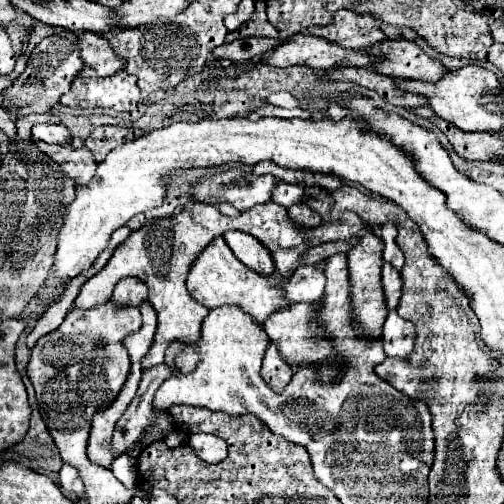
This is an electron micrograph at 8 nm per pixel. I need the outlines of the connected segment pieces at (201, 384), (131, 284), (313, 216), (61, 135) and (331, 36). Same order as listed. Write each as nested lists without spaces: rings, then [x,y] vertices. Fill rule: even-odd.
[[[237,306],[213,308],[202,324],[201,336],[195,344],[183,340],[173,340],[165,352],[165,364],[173,369],[173,374],[161,384],[154,396],[154,406],[183,404],[203,406],[209,410],[227,412],[231,416],[255,414],[259,420],[283,420],[285,392],[275,394],[259,376],[261,360],[267,346],[271,344],[263,326],[255,318],[245,314]],[[195,348],[199,362],[193,372],[181,374],[175,366],[175,358],[185,350]]]
[[[125,278],[121,280],[115,290],[111,300],[115,304],[133,304],[133,306],[141,306],[141,302],[147,298],[147,286],[137,280],[137,278]]]
[[[295,204],[289,208],[289,216],[301,224],[301,226],[307,226],[307,228],[313,228],[319,224],[319,214],[317,212],[311,212],[305,204]]]
[[[37,124],[37,126],[33,126],[33,138],[43,140],[47,144],[61,144],[61,146],[71,144],[71,140],[73,140],[67,126],[63,126],[63,124]]]
[[[337,10],[333,22],[327,26],[309,26],[307,32],[317,38],[325,38],[341,48],[361,50],[385,40],[385,34],[377,28],[373,16],[359,16],[351,10]]]

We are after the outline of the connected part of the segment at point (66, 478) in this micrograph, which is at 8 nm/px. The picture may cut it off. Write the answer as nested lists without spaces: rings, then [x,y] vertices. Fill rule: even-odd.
[[[63,464],[61,470],[59,470],[59,478],[61,478],[61,488],[65,492],[71,492],[75,496],[81,496],[85,492],[85,486],[81,482],[81,476],[79,476],[79,470],[73,468],[71,464]]]

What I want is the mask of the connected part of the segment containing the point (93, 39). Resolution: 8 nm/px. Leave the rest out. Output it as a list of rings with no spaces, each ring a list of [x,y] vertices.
[[[83,32],[79,36],[79,56],[83,60],[83,70],[79,72],[79,76],[85,78],[105,78],[109,74],[115,74],[117,70],[123,70],[123,62],[121,58],[117,58],[117,54],[113,54],[113,50],[109,50],[109,42],[99,36],[99,34],[91,34],[91,32]]]

